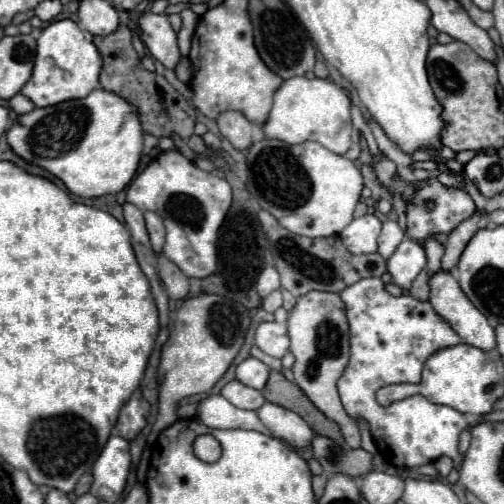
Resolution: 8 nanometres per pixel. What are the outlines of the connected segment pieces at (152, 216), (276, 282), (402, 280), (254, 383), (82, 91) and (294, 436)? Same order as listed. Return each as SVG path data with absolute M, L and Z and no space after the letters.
M145 212L145 222L147 222L147 230L149 230L149 236L151 236L153 250L159 254L163 244L165 244L163 218L159 218L159 214L155 214L155 212Z
M265 266L263 272L259 274L257 280L257 292L261 298L265 298L267 294L271 294L273 290L281 288L281 280L279 280L279 272L273 266Z
M405 238L395 254L387 260L387 272L393 276L393 284L401 288L409 288L415 276L425 268L427 258L421 242L413 238Z
M247 358L237 366L235 374L237 374L237 380L243 382L245 386L263 390L267 384L267 378L269 378L269 368L257 358Z
M57 20L51 22L37 40L37 58L33 66L31 80L21 88L35 106L55 106L65 100L85 98L91 90L99 88L101 74L101 54L97 46L91 42L89 34L85 34L73 20Z
M265 402L257 410L257 416L275 436L287 440L297 450L303 450L313 438L313 430L307 426L307 422L303 422L303 418L299 418L299 414L283 408L283 406Z

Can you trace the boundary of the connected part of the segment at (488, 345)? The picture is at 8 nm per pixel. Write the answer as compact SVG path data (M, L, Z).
M439 270L429 278L429 288L431 288L431 296L429 302L435 308L435 312L439 316L443 316L451 328L461 336L463 342L471 344L471 346L479 346L481 350L493 350L495 348L495 330L489 324L489 320L473 306L473 302L463 294L463 290L459 288L459 282L455 280L455 276L449 270Z

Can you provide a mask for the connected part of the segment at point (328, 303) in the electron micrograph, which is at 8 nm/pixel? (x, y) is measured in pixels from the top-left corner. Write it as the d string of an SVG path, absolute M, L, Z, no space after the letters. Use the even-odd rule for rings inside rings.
M315 290L299 296L295 308L289 312L287 328L291 338L291 352L295 356L295 364L291 368L295 374L295 384L327 418L335 420L341 426L343 438L351 448L361 448L359 426L345 414L335 386L349 362L349 324L339 294Z

